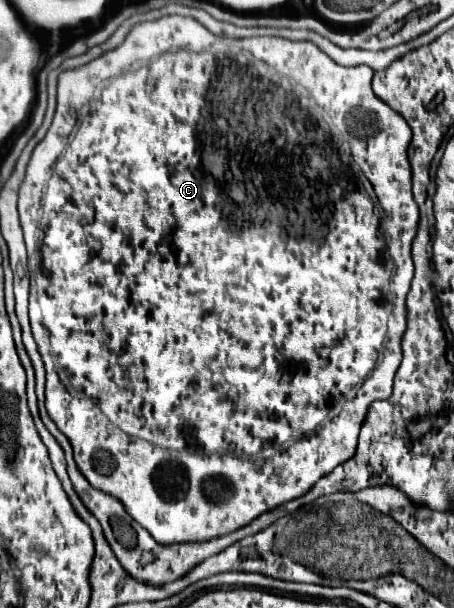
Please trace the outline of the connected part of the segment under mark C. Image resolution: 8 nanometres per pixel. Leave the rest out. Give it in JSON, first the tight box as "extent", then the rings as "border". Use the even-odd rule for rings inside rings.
{"extent":[19,29,419,545],"border":[[[201,29],[201,45],[197,49],[209,47],[211,51],[187,51],[183,47],[181,49],[175,47],[175,51],[173,51],[171,47],[167,49],[167,41],[159,41],[159,45],[155,45],[155,37],[151,37],[151,47],[141,49],[141,51],[135,49],[135,57],[131,55],[133,45],[131,45],[131,49],[127,45],[125,47],[121,45],[117,51],[109,51],[103,57],[99,57],[99,59],[95,59],[95,61],[91,61],[83,67],[63,71],[59,75],[59,81],[57,81],[57,111],[55,111],[53,123],[51,123],[47,135],[43,137],[43,141],[33,149],[31,161],[27,165],[27,175],[25,175],[23,185],[19,189],[19,215],[21,215],[21,227],[23,233],[25,233],[25,245],[27,255],[29,255],[29,273],[35,281],[39,305],[41,305],[41,311],[43,311],[43,317],[41,317],[41,313],[33,313],[33,315],[29,315],[29,320],[33,338],[38,345],[46,370],[46,409],[49,411],[51,419],[55,421],[55,425],[59,427],[59,431],[71,441],[75,463],[77,463],[79,471],[87,477],[87,481],[93,487],[115,495],[125,505],[127,513],[141,527],[145,527],[157,543],[163,543],[163,545],[185,543],[185,541],[207,541],[211,537],[231,533],[231,531],[251,523],[261,513],[271,511],[271,509],[275,509],[275,507],[279,507],[279,505],[283,505],[291,499],[305,495],[311,489],[311,485],[315,485],[315,481],[319,481],[323,475],[333,471],[343,461],[351,459],[351,455],[355,453],[355,447],[357,447],[357,437],[359,437],[359,429],[361,429],[361,423],[365,419],[367,407],[373,401],[383,401],[391,395],[393,377],[395,377],[397,367],[401,365],[401,337],[403,337],[403,331],[405,331],[405,311],[407,311],[405,309],[405,297],[409,293],[411,279],[413,279],[411,243],[417,235],[419,209],[417,209],[417,203],[413,201],[411,165],[407,161],[407,147],[411,143],[411,129],[403,121],[403,117],[399,117],[399,113],[395,113],[389,105],[385,105],[381,99],[375,97],[375,93],[371,89],[371,77],[373,77],[371,69],[367,65],[359,65],[359,67],[337,65],[333,59],[329,59],[325,53],[319,51],[319,47],[315,47],[309,41],[289,41],[289,39],[279,39],[279,37],[265,37],[263,39],[263,53],[253,51],[251,55],[239,53],[239,49],[235,49],[233,45],[225,45],[225,43],[221,45],[221,43],[223,43],[221,37],[209,35],[205,29]],[[349,155],[355,157],[357,163],[359,163],[354,173],[351,169],[351,163],[349,163]],[[203,161],[217,161],[217,179],[203,165]]]}

